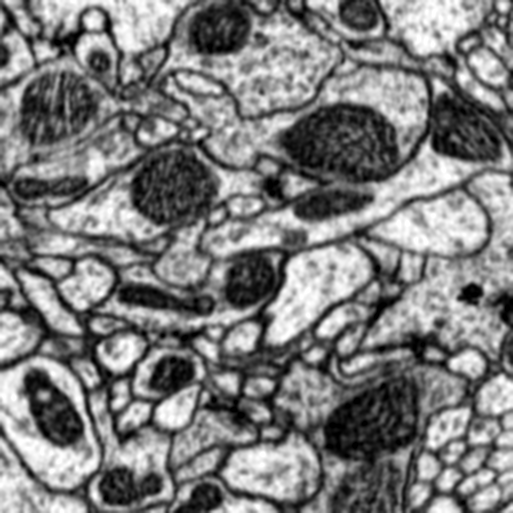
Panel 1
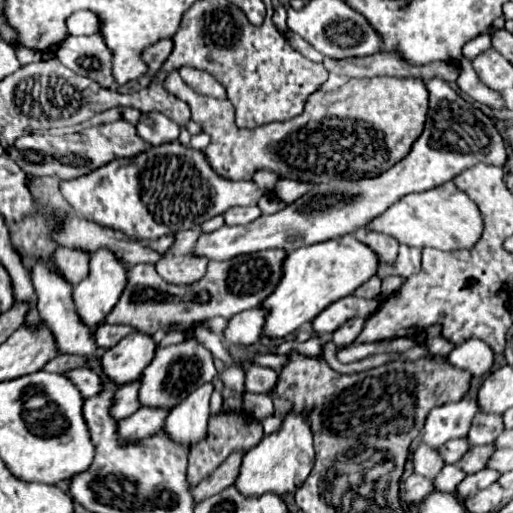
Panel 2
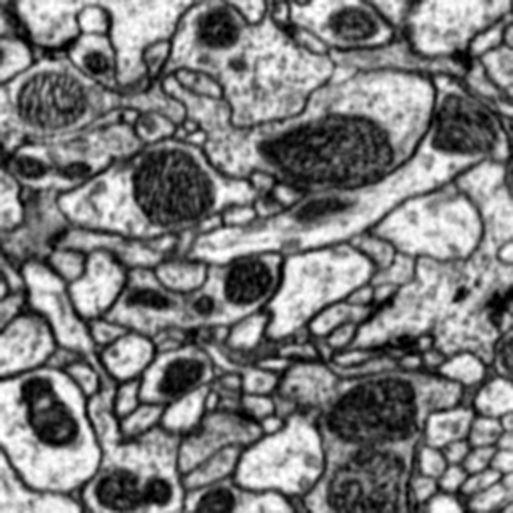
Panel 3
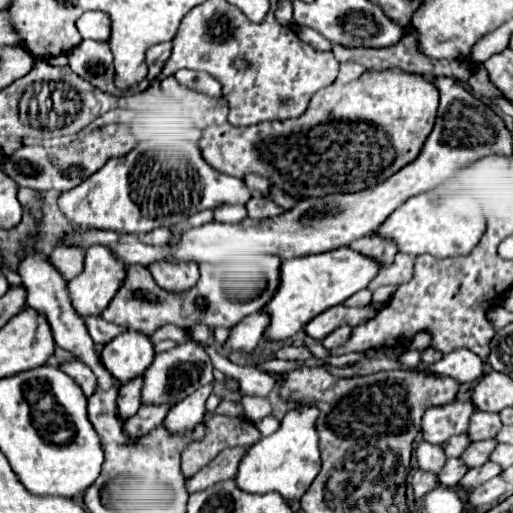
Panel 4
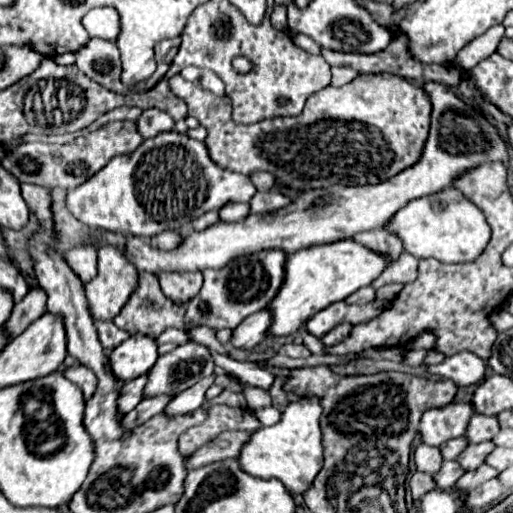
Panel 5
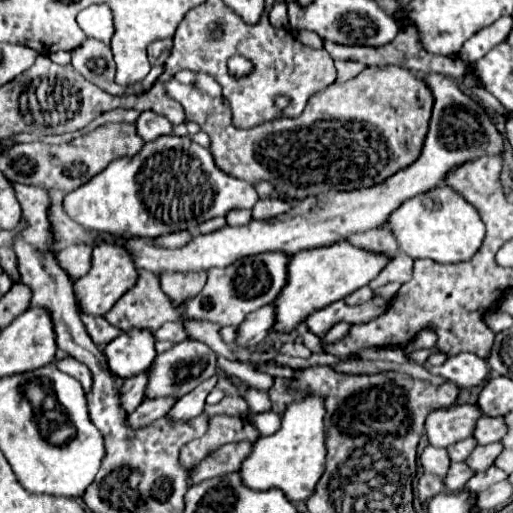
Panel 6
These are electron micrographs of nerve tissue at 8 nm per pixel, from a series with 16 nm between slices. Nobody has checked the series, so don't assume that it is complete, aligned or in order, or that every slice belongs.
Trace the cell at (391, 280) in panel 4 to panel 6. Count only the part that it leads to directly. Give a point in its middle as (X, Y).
(400, 270)

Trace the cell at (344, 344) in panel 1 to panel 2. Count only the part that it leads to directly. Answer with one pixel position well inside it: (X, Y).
(349, 333)

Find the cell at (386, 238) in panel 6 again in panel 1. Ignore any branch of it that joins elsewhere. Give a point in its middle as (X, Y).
(386, 256)

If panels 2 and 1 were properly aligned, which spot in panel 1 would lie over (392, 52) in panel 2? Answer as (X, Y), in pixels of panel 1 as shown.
(398, 39)

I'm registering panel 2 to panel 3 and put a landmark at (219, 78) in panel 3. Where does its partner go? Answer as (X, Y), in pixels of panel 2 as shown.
(223, 78)

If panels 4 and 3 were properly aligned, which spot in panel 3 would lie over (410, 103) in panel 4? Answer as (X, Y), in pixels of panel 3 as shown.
(405, 102)

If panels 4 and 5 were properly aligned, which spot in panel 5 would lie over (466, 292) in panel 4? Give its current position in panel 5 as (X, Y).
(471, 297)

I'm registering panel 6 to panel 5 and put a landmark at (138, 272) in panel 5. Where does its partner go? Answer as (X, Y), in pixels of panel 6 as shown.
(135, 269)

